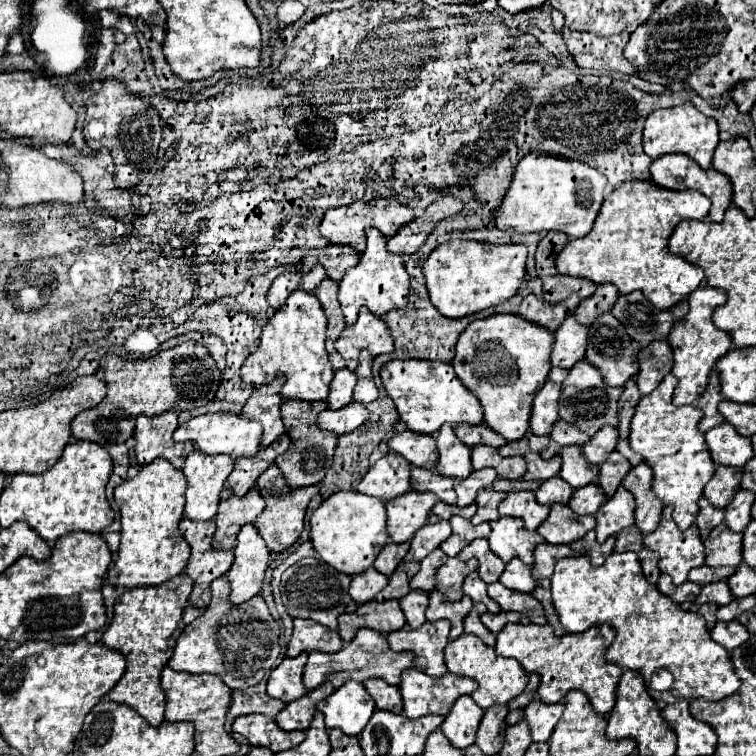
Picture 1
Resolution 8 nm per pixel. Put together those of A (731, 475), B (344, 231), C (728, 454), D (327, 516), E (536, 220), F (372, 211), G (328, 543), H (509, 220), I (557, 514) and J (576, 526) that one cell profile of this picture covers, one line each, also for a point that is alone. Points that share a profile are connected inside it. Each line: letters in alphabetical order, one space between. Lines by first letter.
A
B F
C
D G
E H
I J

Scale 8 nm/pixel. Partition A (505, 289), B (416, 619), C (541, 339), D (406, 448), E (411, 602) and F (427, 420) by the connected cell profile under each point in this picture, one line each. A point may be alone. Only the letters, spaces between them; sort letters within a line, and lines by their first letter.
A
B E
C
D
F

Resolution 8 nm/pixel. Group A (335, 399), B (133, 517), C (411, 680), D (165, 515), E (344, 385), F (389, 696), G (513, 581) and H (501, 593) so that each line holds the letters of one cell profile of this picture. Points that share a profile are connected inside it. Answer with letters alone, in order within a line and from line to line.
A E
B D
C
F
G
H

